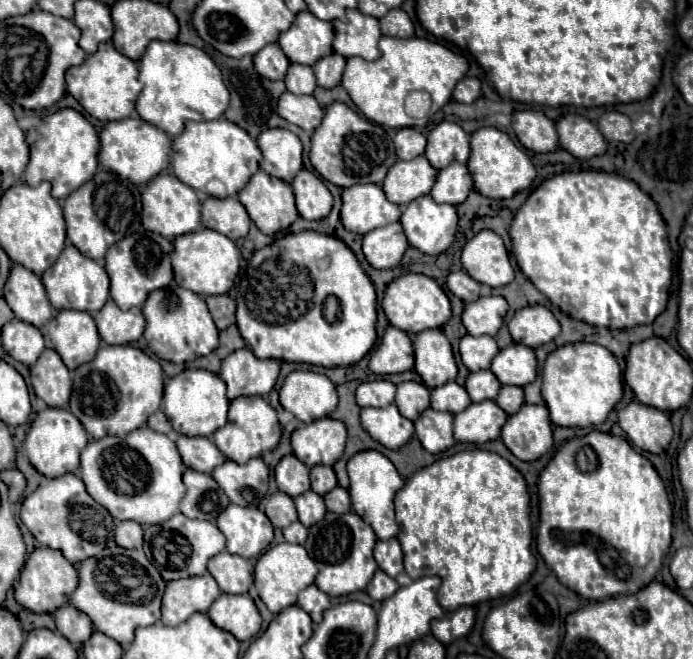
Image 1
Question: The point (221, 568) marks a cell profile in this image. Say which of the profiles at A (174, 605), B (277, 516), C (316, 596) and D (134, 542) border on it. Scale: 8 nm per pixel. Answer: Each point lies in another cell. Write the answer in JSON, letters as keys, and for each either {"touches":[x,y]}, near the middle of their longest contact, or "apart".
{"A":{"touches":[215,581]},"B":"apart","C":"apart","D":"apart"}

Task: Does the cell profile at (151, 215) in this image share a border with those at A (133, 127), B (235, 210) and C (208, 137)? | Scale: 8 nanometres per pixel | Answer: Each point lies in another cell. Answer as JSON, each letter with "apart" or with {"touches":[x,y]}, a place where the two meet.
{"A":{"touches":[154,176]},"B":{"touches":[200,213]},"C":{"touches":[183,181]}}

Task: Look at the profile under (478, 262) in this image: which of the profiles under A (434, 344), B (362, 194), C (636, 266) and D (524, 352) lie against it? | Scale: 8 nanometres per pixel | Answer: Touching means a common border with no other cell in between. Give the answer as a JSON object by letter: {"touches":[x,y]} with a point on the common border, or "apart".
{"A":"apart","B":"apart","C":{"touches":[511,256]},"D":"apart"}

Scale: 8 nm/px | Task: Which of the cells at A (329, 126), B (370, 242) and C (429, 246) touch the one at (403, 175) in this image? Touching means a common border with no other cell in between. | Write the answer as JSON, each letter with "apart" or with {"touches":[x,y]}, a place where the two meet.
{"A":{"touches":[387,171]},"B":"apart","C":{"touches":[416,198]}}

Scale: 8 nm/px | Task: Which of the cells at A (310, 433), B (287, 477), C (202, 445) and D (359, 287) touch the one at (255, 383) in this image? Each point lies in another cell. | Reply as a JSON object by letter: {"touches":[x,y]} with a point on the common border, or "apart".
{"A":"apart","B":"apart","C":"apart","D":{"touches":[262,358]}}

